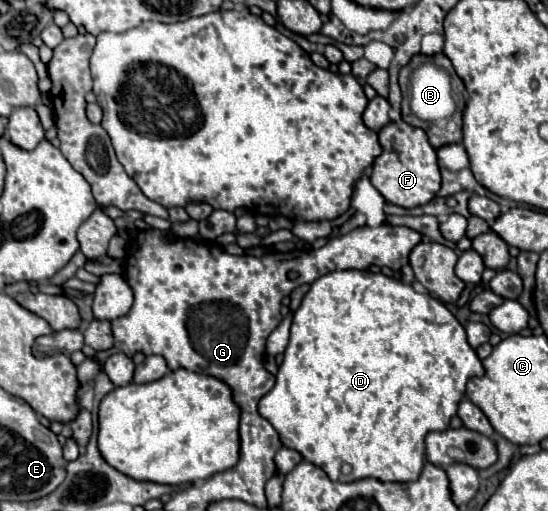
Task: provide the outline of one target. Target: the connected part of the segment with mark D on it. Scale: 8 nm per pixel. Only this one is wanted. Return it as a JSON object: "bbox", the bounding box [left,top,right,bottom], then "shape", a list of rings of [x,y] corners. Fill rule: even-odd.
{"bbox":[258,270,484,482],"shape":[[[362,270],[334,271],[312,282],[300,308],[294,312],[292,328],[290,328],[290,342],[284,352],[284,362],[280,364],[280,370],[276,374],[276,386],[258,402],[258,412],[278,430],[284,446],[298,450],[304,456],[304,460],[310,460],[312,464],[320,466],[334,482],[354,482],[362,478],[374,478],[380,482],[412,482],[420,476],[424,460],[426,460],[424,456],[426,434],[432,430],[446,430],[450,426],[450,418],[456,414],[458,404],[464,398],[466,382],[472,376],[482,376],[482,374],[484,374],[484,366],[476,350],[468,344],[466,330],[438,298],[426,292],[420,294],[410,284],[404,284],[382,273]],[[342,464],[350,466],[348,476],[342,474]]]}

